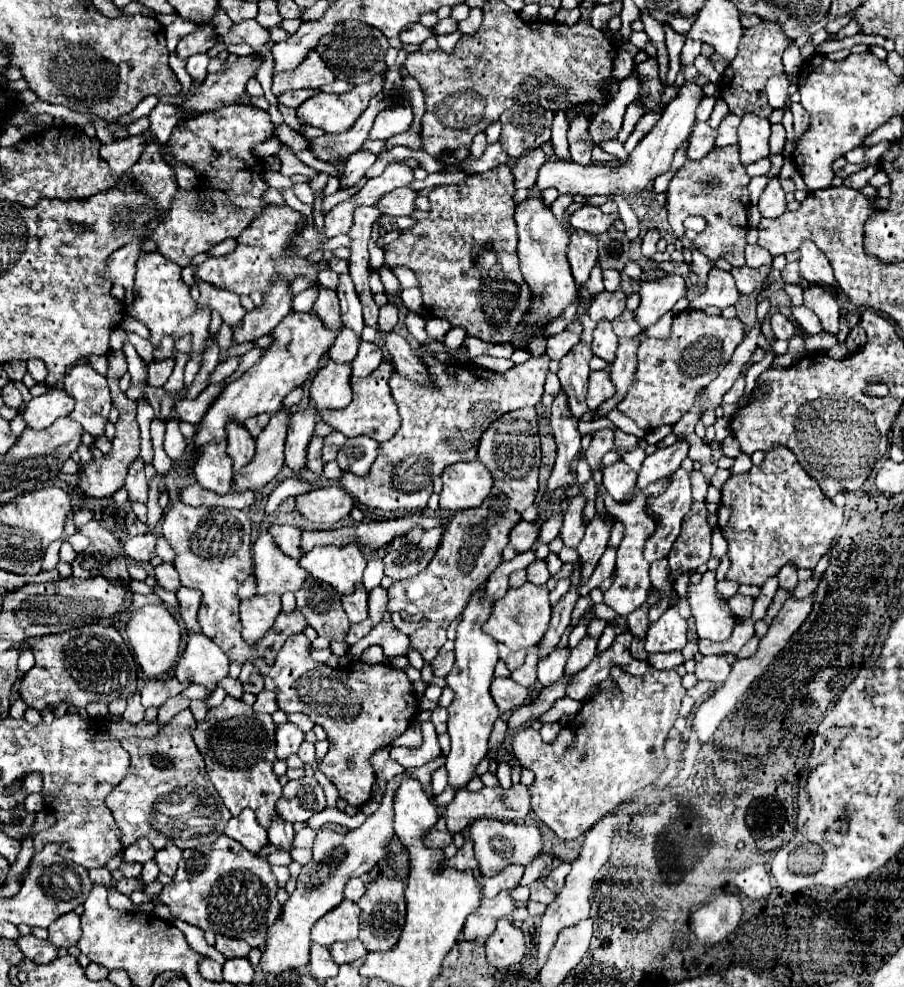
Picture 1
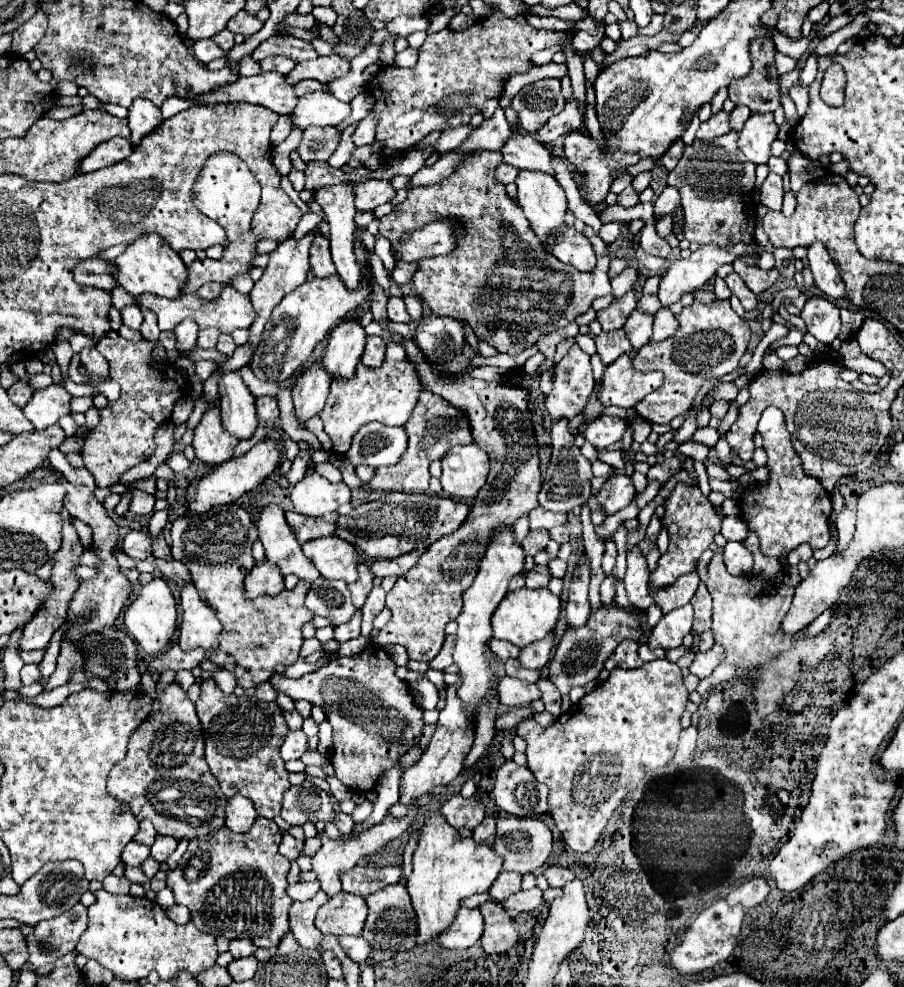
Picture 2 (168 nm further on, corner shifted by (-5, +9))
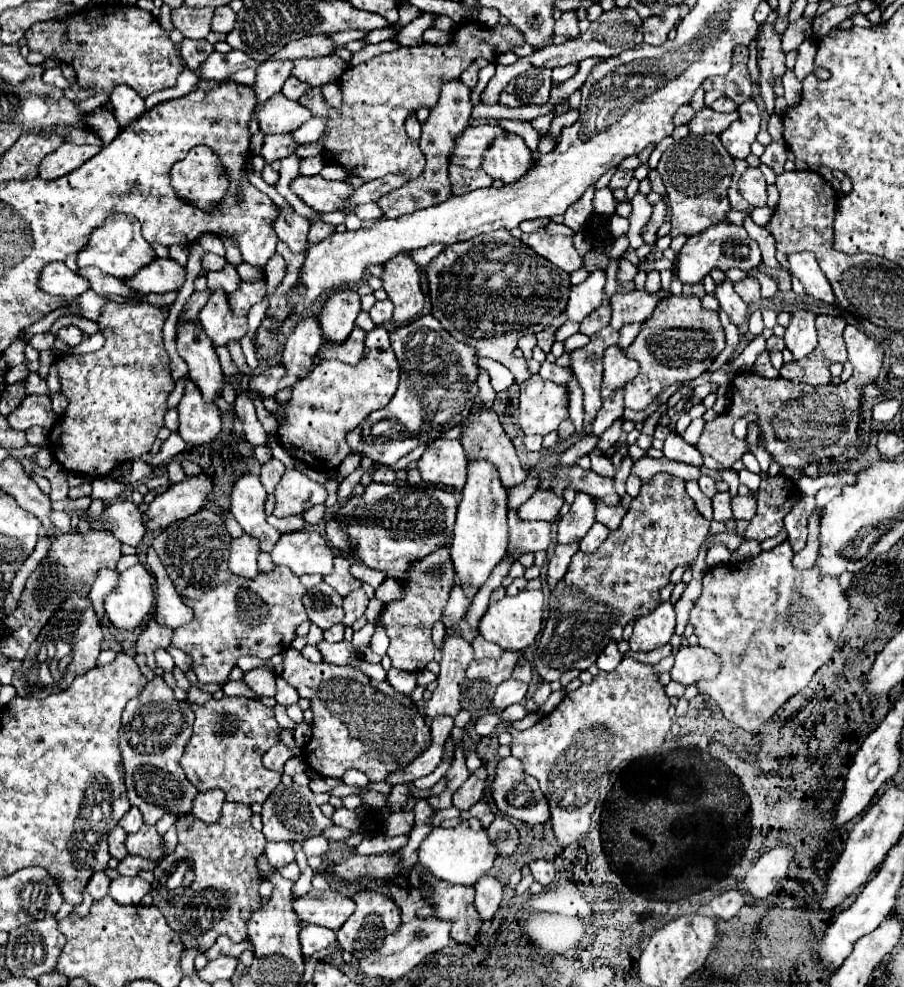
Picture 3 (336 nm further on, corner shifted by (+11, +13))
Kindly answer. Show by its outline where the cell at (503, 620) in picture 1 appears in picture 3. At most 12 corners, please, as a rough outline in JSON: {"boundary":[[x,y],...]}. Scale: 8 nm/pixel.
{"boundary":[[542,591],[492,603],[480,635],[524,651],[542,627]]}

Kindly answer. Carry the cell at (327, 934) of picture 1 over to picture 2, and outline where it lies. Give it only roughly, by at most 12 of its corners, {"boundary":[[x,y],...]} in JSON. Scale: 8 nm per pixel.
{"boundary":[[344,893],[324,903],[316,927],[326,935],[360,935],[368,907]]}

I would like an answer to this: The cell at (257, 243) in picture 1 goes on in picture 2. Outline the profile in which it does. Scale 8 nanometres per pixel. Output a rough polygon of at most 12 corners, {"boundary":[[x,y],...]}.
{"boundary":[[232,153],[208,159],[196,207],[228,235],[222,259],[196,259],[184,293],[250,273],[261,187]]}

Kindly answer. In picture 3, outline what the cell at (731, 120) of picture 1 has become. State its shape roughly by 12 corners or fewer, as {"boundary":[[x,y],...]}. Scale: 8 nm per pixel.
{"boundary":[[728,97],[716,99],[710,107],[720,113],[732,113],[736,103]]}

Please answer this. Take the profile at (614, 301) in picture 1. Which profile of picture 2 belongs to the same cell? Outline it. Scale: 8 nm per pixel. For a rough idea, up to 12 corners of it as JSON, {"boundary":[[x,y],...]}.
{"boundary":[[630,291],[604,309],[598,321],[602,331],[620,329],[636,307]]}

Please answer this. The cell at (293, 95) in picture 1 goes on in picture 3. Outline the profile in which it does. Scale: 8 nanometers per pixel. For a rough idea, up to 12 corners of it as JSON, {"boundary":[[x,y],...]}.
{"boundary":[[290,77],[282,86],[288,99],[300,99],[311,87]]}

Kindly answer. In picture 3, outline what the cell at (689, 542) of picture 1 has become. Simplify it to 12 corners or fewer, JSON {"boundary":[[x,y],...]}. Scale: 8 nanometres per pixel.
{"boundary":[[684,481],[642,483],[578,551],[534,651],[586,671],[660,603],[710,531]]}

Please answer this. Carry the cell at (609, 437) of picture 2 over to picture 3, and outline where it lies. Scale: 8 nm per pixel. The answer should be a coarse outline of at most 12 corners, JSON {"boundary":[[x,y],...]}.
{"boundary":[[624,387],[610,395],[592,423],[602,435],[624,415]]}

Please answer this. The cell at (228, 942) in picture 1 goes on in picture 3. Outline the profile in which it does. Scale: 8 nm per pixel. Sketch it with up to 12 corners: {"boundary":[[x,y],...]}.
{"boundary":[[220,937],[204,955],[212,961],[220,955],[240,957],[252,949],[250,941],[234,943]]}

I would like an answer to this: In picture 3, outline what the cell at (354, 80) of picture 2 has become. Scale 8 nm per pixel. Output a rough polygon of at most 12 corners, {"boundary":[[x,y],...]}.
{"boundary":[[310,119],[292,133],[298,145],[318,141],[330,119]]}

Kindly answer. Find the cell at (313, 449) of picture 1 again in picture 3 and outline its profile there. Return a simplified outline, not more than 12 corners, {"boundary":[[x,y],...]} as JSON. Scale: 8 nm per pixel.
{"boundary":[[276,459],[262,465],[260,479],[268,493],[278,485],[284,465]]}

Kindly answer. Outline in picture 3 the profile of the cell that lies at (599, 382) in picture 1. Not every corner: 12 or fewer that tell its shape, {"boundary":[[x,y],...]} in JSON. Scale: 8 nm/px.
{"boundary":[[616,345],[604,351],[602,399],[638,375],[638,363]]}

